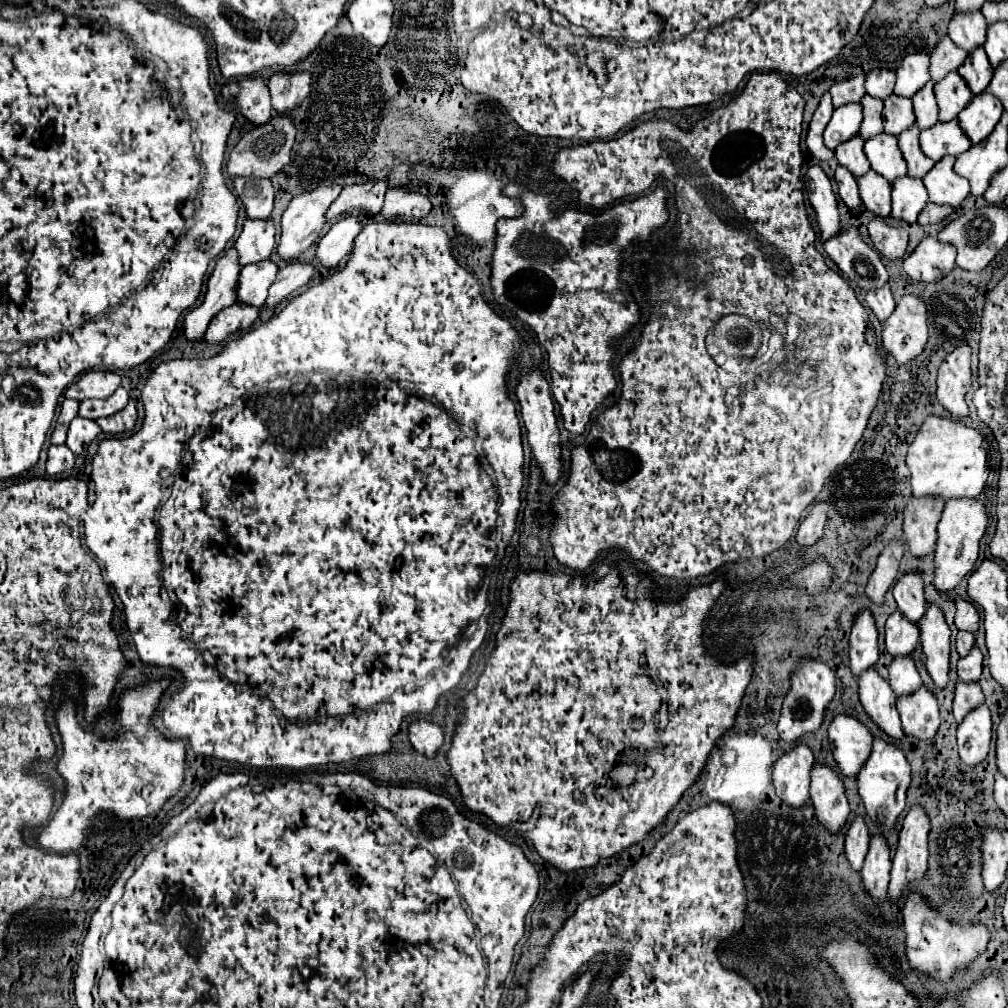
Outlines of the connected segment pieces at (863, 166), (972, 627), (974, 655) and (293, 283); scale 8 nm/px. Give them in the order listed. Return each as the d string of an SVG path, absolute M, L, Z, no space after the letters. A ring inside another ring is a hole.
M856 134L850 140L838 144L834 150L838 162L844 164L854 176L862 176L864 172L870 170L870 164L868 164L868 158L866 158L862 146L864 146L864 140Z
M954 596L954 602L956 602L956 618L954 618L956 628L976 632L978 622L980 622L980 614L978 614L976 606L962 596Z
M974 646L968 652L968 656L960 658L958 660L958 676L960 676L960 680L968 680L968 682L980 680L980 674L982 674L982 658L984 656L982 656L982 652L980 652L978 646Z
M294 260L288 266L284 266L278 272L276 282L270 288L266 306L270 306L270 308L276 306L280 300L284 300L286 296L290 296L294 290L298 290L304 284L308 284L310 278L312 278L312 274L314 274L314 266L306 264L306 262L300 262L300 260Z

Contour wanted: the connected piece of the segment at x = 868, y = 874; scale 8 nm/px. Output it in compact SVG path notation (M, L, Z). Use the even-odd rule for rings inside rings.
M874 834L870 838L870 850L862 866L862 880L864 880L864 888L874 896L876 902L886 900L890 868L892 868L892 860L890 860L888 840L884 834Z

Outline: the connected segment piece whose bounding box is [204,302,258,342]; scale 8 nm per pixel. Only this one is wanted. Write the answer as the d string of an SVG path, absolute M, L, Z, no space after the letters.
M236 302L236 304L232 304L232 306L220 310L220 312L212 318L212 322L210 322L204 338L206 338L208 342L222 342L222 340L224 340L226 336L230 336L232 332L244 330L244 328L252 326L256 320L258 320L258 308L256 308L256 306L238 304L238 302Z

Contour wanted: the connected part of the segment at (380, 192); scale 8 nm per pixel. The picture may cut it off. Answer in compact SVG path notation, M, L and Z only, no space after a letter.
M370 180L370 182L364 182L364 184L346 186L344 192L328 208L328 220L334 222L346 212L378 214L382 210L386 188L388 188L386 180Z

